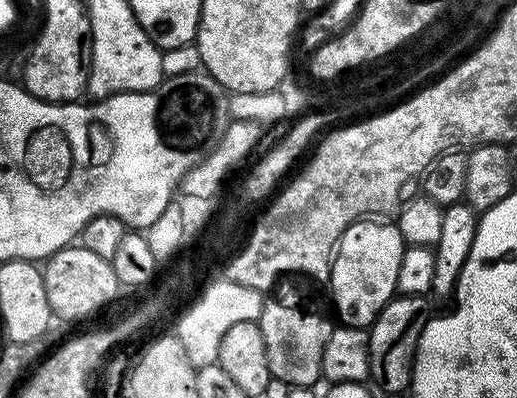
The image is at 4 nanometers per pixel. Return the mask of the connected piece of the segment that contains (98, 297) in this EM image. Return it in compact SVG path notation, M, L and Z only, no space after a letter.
M68 245L55 252L42 264L45 293L49 297L52 316L63 319L87 319L115 299L121 286L115 276L112 260L97 257L81 245Z

